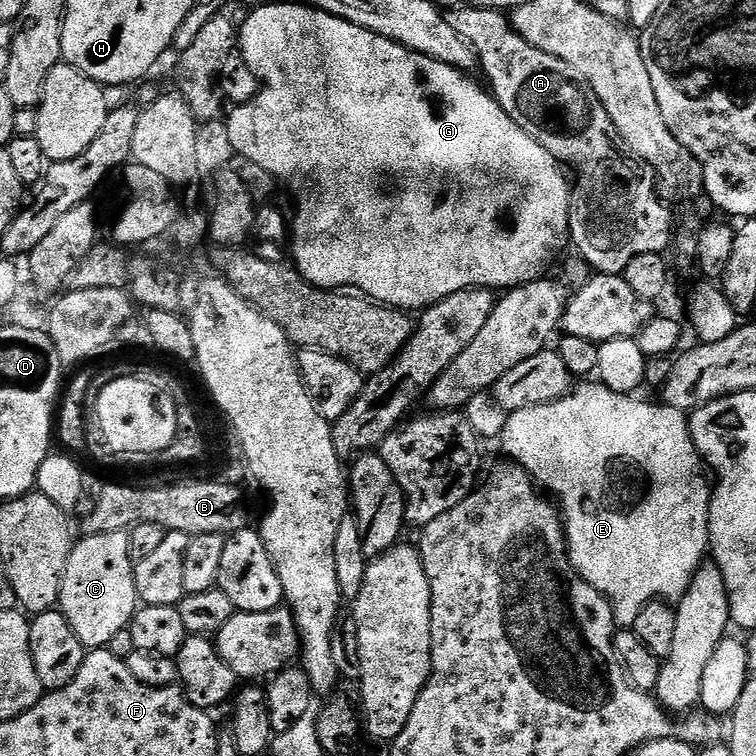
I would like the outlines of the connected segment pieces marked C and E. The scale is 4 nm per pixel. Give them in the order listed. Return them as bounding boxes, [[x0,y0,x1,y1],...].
[[58,532,138,650],[498,382,712,626]]

